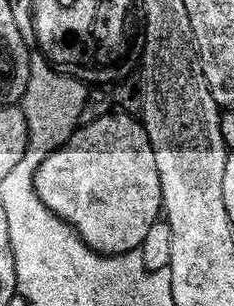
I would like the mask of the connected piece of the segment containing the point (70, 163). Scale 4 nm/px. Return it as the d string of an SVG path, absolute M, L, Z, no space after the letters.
M114 115L101 116L90 124L82 123L67 143L48 152L33 175L33 185L43 206L61 220L66 220L85 245L107 256L140 249L147 230L151 230L163 212L159 170L155 170L155 150L145 133L144 124L132 115Z

